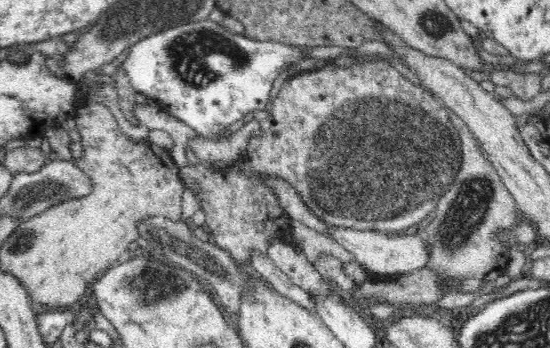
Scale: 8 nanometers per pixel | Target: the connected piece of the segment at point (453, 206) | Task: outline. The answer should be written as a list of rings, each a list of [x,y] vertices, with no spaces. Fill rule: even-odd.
[[[445,108],[445,112],[461,134],[463,162],[455,182],[439,200],[434,211],[426,217],[417,234],[429,249],[425,268],[441,277],[441,285],[446,288],[446,292],[474,293],[481,290],[483,284],[497,280],[505,272],[509,249],[506,244],[499,242],[497,234],[516,225],[521,213],[515,208],[512,195],[506,190],[492,163],[483,156],[481,146],[470,128],[449,108]]]

